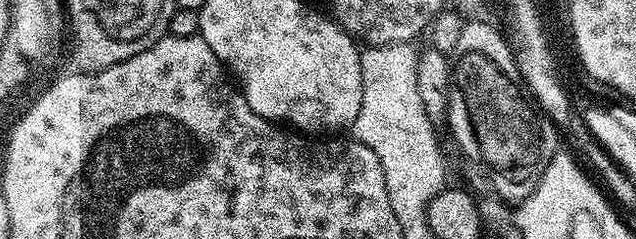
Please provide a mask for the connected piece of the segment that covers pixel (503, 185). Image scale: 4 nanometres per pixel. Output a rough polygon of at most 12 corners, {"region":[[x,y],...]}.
{"region":[[464,25],[447,126],[504,201],[537,188],[561,134],[505,34]]}

